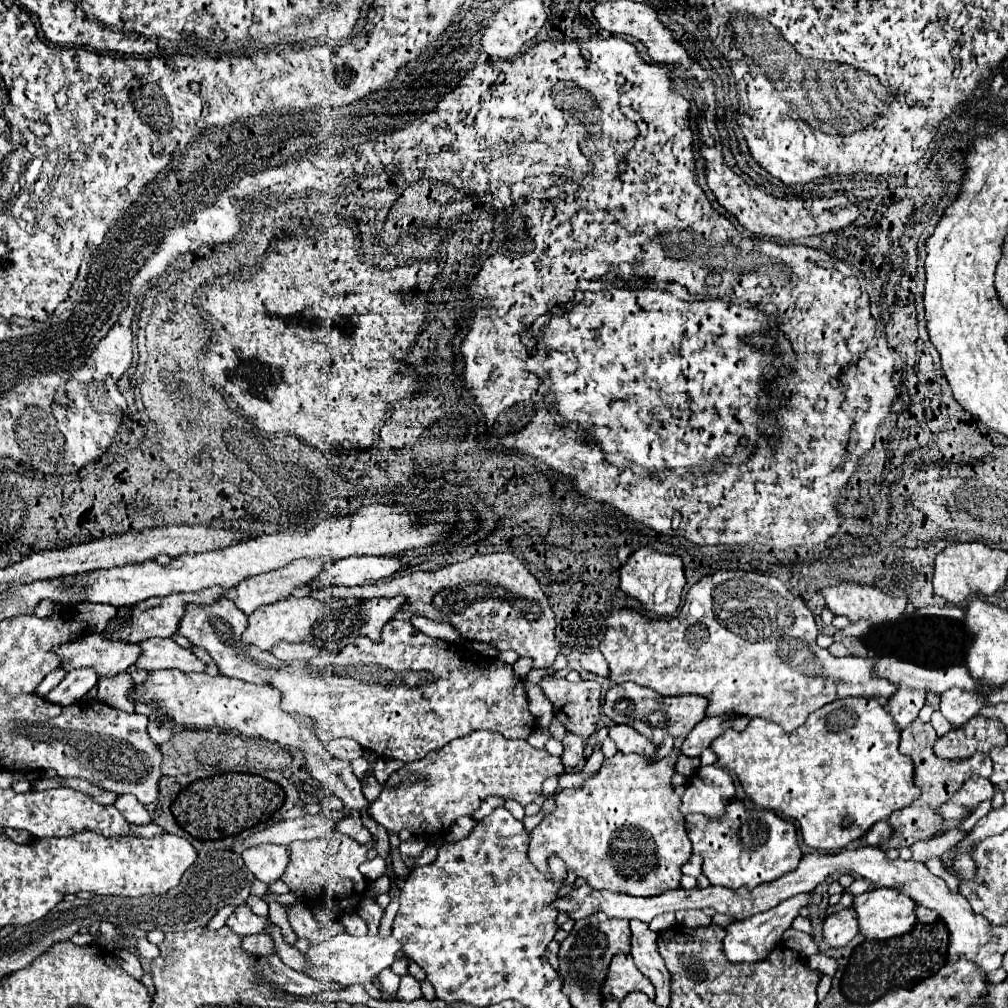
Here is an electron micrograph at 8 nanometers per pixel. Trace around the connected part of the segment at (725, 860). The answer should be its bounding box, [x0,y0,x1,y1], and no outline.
[686,799,802,889]

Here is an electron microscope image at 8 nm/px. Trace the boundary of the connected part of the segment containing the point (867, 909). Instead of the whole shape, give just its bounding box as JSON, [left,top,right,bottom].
[852,887,916,939]

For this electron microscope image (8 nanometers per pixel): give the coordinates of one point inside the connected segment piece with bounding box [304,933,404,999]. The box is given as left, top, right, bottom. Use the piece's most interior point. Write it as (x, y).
(348, 960)

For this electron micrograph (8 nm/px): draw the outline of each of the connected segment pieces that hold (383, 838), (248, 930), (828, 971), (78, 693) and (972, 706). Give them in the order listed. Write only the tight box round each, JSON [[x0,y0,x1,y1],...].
[[367,819,390,858],[228,903,270,935],[806,954,837,977],[46,669,98,705],[940,689,984,729]]

